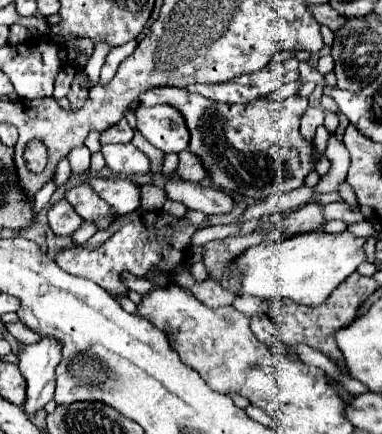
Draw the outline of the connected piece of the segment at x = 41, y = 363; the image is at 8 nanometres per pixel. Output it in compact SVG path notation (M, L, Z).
M42 338L24 352L18 352L18 358L18 368L28 384L24 410L28 414L38 414L54 398L54 368L62 358L60 342Z

